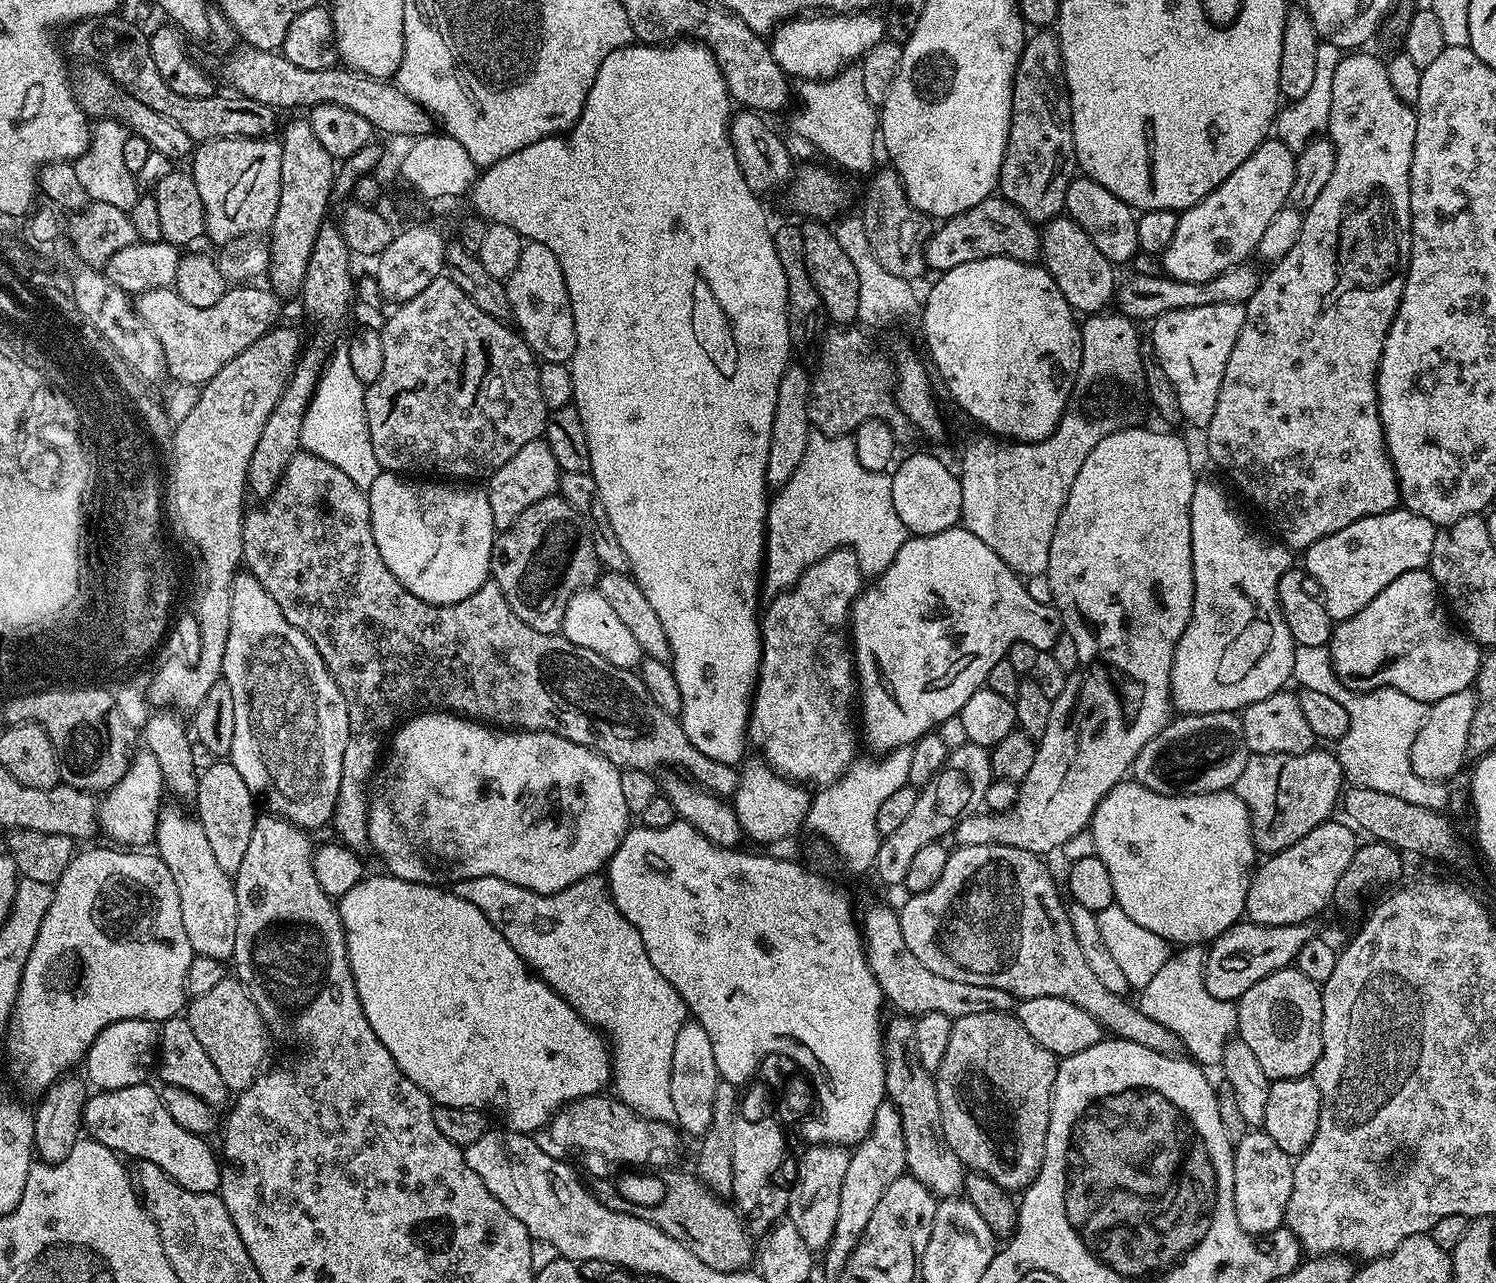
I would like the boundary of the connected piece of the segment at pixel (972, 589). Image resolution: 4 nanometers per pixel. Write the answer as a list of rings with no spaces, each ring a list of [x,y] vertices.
[[[962,526],[947,528],[933,536],[912,536],[902,546],[902,550],[894,554],[892,565],[869,584],[872,585],[869,588],[867,585],[852,604],[850,643],[858,677],[858,712],[859,715],[860,712],[864,715],[862,736],[863,739],[865,736],[869,746],[877,748],[876,752],[880,754],[885,754],[893,748],[913,745],[917,738],[933,731],[946,718],[950,718],[951,715],[959,716],[962,706],[966,706],[966,701],[970,699],[970,694],[987,685],[991,668],[1007,657],[1012,644],[1026,642],[1034,646],[1037,652],[1051,652],[1054,642],[1058,642],[1062,634],[1062,621],[1057,608],[1052,604],[1034,602],[1034,598],[1030,598],[1025,581],[1013,572],[1010,566],[1006,566],[1006,562],[1002,562],[1002,558],[998,558],[998,554],[994,554],[994,550],[990,550],[990,546],[982,542],[982,538],[970,534],[970,530]]]

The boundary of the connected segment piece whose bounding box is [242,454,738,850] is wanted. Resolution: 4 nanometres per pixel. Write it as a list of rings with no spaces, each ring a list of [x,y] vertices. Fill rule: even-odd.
[[[297,454],[290,462],[290,466],[286,466],[278,486],[268,495],[268,499],[256,507],[260,508],[254,509],[253,512],[251,509],[244,517],[243,563],[253,578],[264,587],[266,594],[270,594],[270,598],[274,598],[274,602],[278,606],[278,610],[282,610],[286,622],[290,622],[290,626],[302,630],[302,634],[306,634],[306,638],[310,638],[310,642],[318,650],[322,662],[326,662],[334,682],[338,682],[338,686],[342,690],[342,698],[346,698],[348,741],[346,742],[346,754],[342,754],[342,786],[338,790],[336,813],[333,814],[330,821],[331,827],[336,827],[336,832],[340,835],[337,836],[339,843],[355,850],[369,847],[369,781],[378,767],[382,749],[385,747],[390,733],[405,718],[411,717],[421,710],[451,710],[468,717],[470,720],[479,720],[489,726],[507,726],[512,730],[557,732],[559,736],[570,742],[578,742],[578,746],[586,746],[590,750],[602,754],[611,764],[621,770],[637,768],[655,773],[656,768],[665,764],[668,770],[688,768],[687,775],[701,788],[706,788],[713,794],[731,793],[735,789],[738,783],[737,769],[731,764],[719,764],[718,761],[706,758],[706,754],[699,752],[686,738],[679,719],[666,714],[666,710],[661,710],[655,704],[654,698],[650,698],[650,694],[646,694],[646,686],[642,686],[639,675],[633,669],[616,668],[610,662],[606,662],[606,658],[602,658],[602,654],[594,654],[594,650],[574,646],[574,642],[570,642],[563,634],[555,632],[542,634],[538,630],[526,626],[526,622],[522,622],[522,618],[518,618],[518,614],[514,614],[514,610],[510,610],[510,602],[506,602],[502,590],[494,582],[483,584],[477,592],[470,594],[470,598],[457,604],[431,604],[410,594],[410,590],[406,590],[406,586],[402,586],[402,582],[398,582],[398,578],[394,578],[394,574],[390,574],[390,566],[386,566],[386,562],[382,562],[382,554],[378,554],[378,542],[374,542],[374,530],[372,529],[372,511],[365,489],[354,486],[354,482],[350,482],[350,478],[346,478],[346,474],[342,474],[342,470],[338,470],[338,466],[330,466],[330,462],[317,456]]]

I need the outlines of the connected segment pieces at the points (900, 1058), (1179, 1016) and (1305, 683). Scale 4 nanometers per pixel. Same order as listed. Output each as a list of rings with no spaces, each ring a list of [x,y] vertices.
[[[903,1014],[893,1015],[893,1020],[883,1025],[884,1069],[886,1082],[884,1090],[887,1099],[892,1100],[900,1115],[899,1139],[906,1142],[906,1172],[922,1186],[929,1188],[937,1198],[956,1198],[963,1193],[966,1169],[964,1163],[950,1150],[946,1134],[942,1134],[942,1110],[938,1110],[936,1078],[918,1062],[914,1050],[914,1020]]]
[[[1184,946],[1173,951],[1169,955],[1166,966],[1162,966],[1162,970],[1158,970],[1158,974],[1154,974],[1154,979],[1145,988],[1139,989],[1138,1007],[1146,1014],[1146,1018],[1154,1018],[1154,1022],[1166,1026],[1166,1030],[1173,1032],[1180,1039],[1183,1051],[1197,1064],[1220,1066],[1224,1063],[1224,1051],[1228,1041],[1233,1039],[1238,1032],[1236,1004],[1231,999],[1215,996],[1210,994],[1210,990],[1206,990],[1206,982],[1204,981],[1205,955],[1205,949],[1200,946]]]
[[[1295,645],[1292,675],[1300,688],[1319,690],[1329,698],[1342,702],[1346,714],[1350,716],[1350,730],[1338,741],[1338,759],[1345,777],[1357,788],[1382,790],[1382,794],[1394,794],[1402,802],[1413,806],[1424,806],[1434,812],[1447,809],[1447,783],[1438,780],[1418,778],[1414,766],[1410,766],[1410,746],[1422,730],[1422,722],[1428,716],[1429,705],[1402,694],[1402,690],[1393,688],[1375,688],[1369,692],[1355,692],[1346,686],[1334,674],[1332,659],[1325,646]]]

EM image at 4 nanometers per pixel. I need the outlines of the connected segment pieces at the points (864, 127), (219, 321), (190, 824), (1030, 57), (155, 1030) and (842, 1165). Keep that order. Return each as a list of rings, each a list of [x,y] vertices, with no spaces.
[[[851,64],[831,77],[803,80],[798,86],[798,100],[802,104],[790,120],[791,133],[810,141],[819,153],[833,160],[833,165],[856,172],[869,171],[878,148],[879,115],[866,98],[860,66]]]
[[[232,286],[214,306],[190,306],[186,298],[177,294],[175,287],[155,288],[135,297],[136,312],[154,330],[154,338],[162,344],[166,358],[167,375],[181,384],[202,386],[230,358],[242,354],[246,346],[258,342],[266,333],[277,327],[281,297],[271,287]]]
[[[172,802],[172,805],[168,804],[161,811],[154,839],[154,852],[162,862],[166,862],[166,870],[174,874],[174,886],[178,886],[178,902],[182,902],[182,926],[186,926],[186,938],[190,938],[193,953],[227,961],[234,954],[234,934],[238,930],[236,885],[233,877],[222,870],[222,866],[218,866],[214,853],[210,850],[210,842],[206,842],[206,830],[202,830],[202,822],[189,809],[187,812],[184,808],[187,807]]]
[[[1036,30],[1024,41],[1024,49],[1014,74],[1012,117],[1006,154],[1002,158],[998,192],[1005,200],[1018,206],[1018,210],[1026,213],[1033,222],[1047,222],[1064,212],[1066,190],[1078,168],[1076,147],[1072,141],[1072,107],[1068,105],[1068,90],[1062,75],[1063,63],[1059,35],[1052,30]]]
[[[122,1019],[111,1023],[88,1048],[84,1059],[87,1081],[101,1091],[124,1089],[126,1086],[145,1083],[156,1060],[160,1025],[159,1021],[146,1019]]]
[[[813,1144],[805,1149],[804,1157],[800,1160],[800,1173],[796,1176],[796,1185],[788,1192],[786,1220],[794,1226],[794,1230],[798,1230],[798,1234],[802,1234],[802,1242],[806,1242],[806,1246],[813,1250],[823,1250],[828,1247],[834,1234],[834,1226],[838,1222],[838,1198],[842,1194],[842,1181],[846,1179],[850,1152],[842,1144]]]

